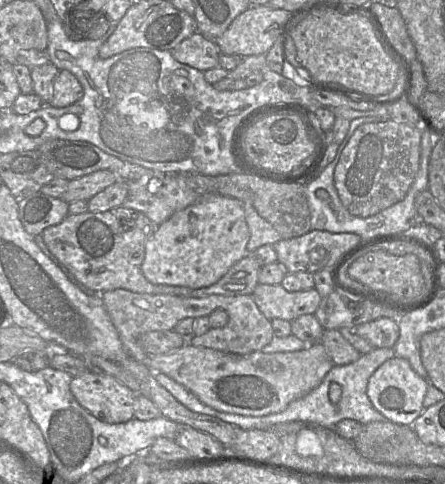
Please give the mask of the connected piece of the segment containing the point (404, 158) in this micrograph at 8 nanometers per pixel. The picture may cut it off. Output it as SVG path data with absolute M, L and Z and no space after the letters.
M392 119L360 125L341 152L334 170L334 184L344 207L354 216L366 218L401 201L413 184L421 156L421 127Z

